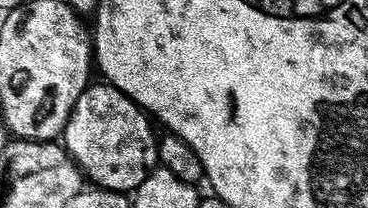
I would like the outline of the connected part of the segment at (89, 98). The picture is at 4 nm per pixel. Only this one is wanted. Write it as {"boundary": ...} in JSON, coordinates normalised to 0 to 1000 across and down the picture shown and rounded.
{"boundary":[[[266,385],[207,481],[163,683],[258,899],[361,923],[429,798],[429,663],[408,601],[410,572],[383,510],[315,418]]]}

